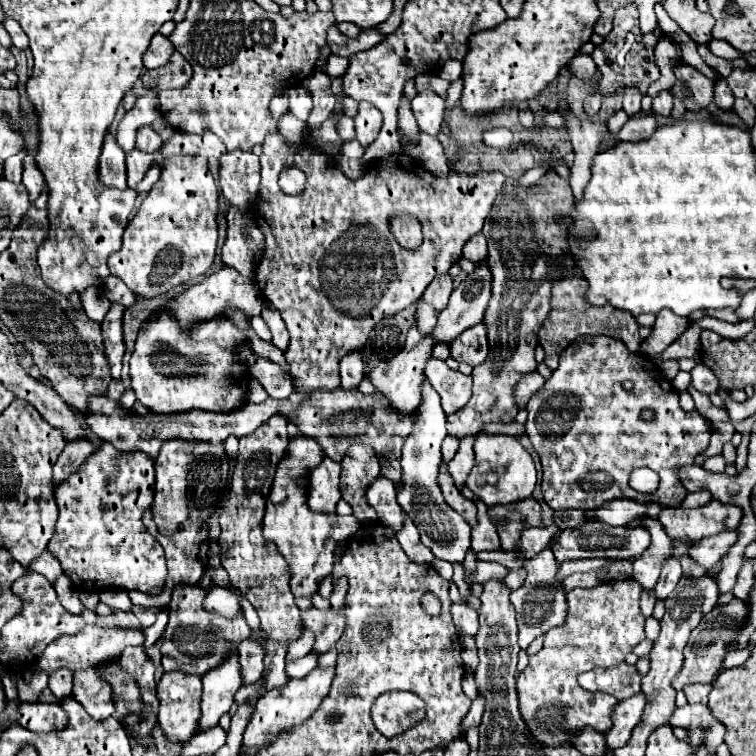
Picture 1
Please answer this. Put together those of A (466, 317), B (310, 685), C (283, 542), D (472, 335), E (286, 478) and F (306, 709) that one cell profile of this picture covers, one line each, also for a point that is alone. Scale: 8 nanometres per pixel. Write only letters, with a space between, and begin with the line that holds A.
A
B F
C E
D

